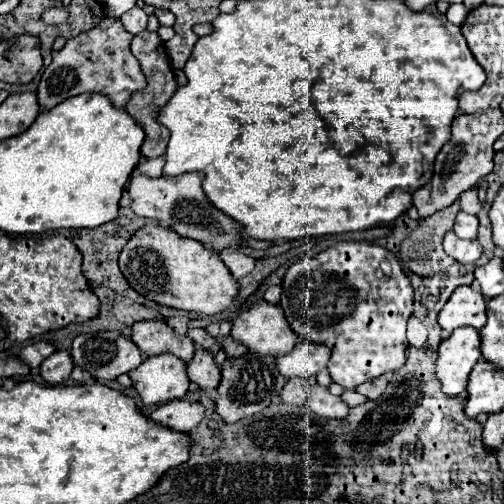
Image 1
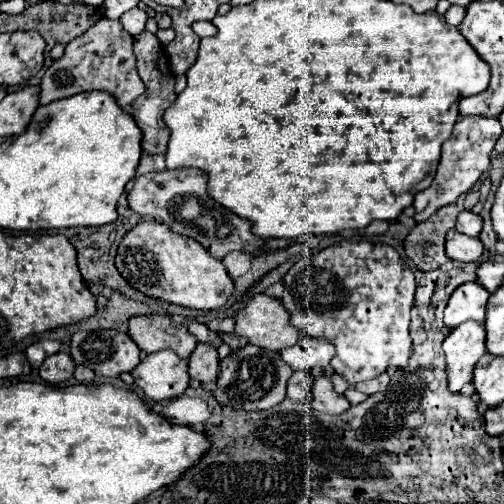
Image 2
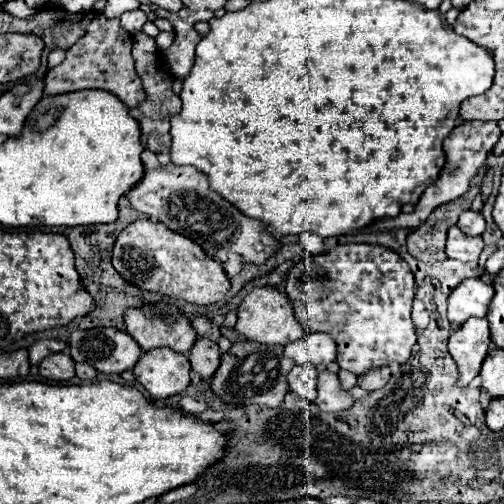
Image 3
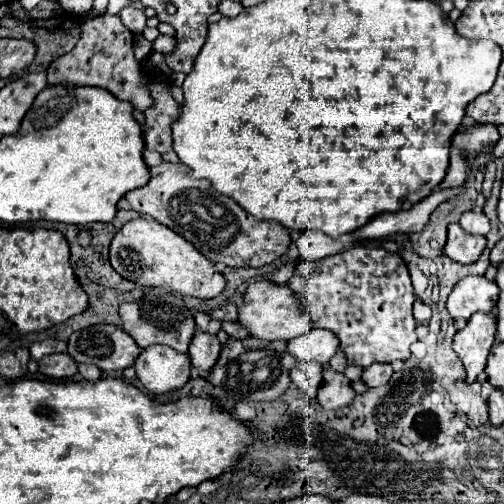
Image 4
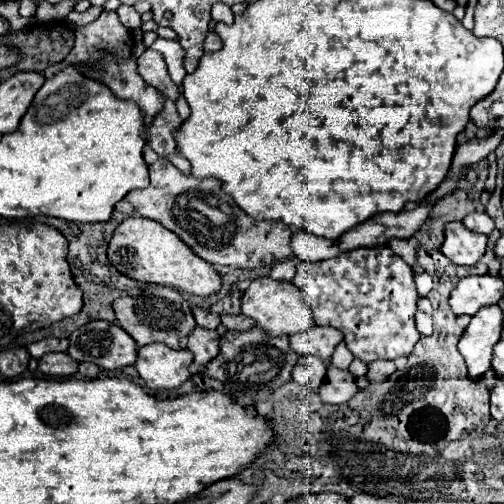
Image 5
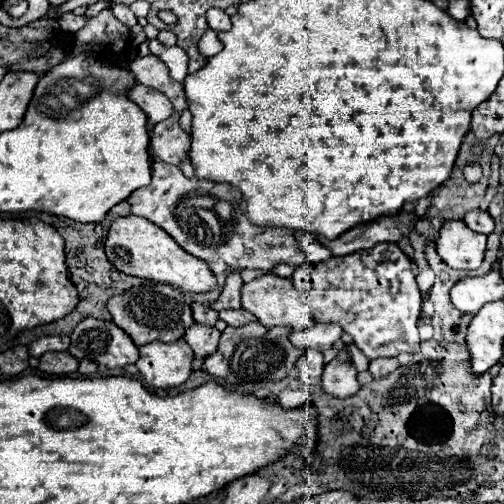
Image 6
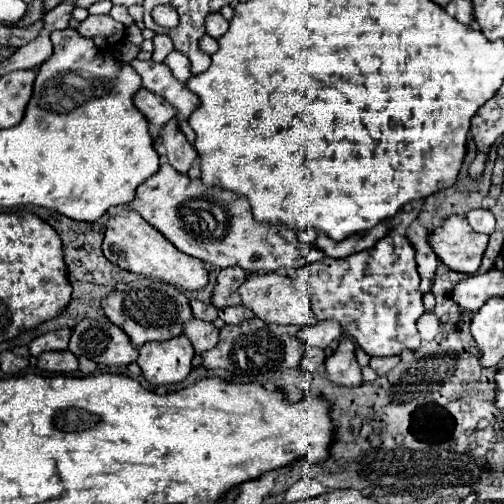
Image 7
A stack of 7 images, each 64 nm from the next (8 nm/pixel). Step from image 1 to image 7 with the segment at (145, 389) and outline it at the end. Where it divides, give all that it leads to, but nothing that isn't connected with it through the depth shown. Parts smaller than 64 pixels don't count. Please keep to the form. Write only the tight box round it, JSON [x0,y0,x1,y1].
[136,336,194,386]

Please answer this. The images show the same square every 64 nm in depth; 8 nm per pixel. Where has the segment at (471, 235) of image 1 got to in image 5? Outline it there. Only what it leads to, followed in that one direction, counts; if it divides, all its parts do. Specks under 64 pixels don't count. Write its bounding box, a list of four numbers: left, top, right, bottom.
[462,210,494,234]

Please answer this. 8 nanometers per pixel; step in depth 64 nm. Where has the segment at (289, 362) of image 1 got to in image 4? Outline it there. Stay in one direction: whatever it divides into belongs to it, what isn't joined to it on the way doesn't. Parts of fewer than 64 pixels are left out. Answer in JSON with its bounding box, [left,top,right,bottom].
[288,328,340,366]

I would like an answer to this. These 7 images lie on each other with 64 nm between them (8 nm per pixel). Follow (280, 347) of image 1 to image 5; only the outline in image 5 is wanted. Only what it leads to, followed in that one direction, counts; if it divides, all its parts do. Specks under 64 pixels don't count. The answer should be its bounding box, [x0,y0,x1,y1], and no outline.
[242,278,312,336]

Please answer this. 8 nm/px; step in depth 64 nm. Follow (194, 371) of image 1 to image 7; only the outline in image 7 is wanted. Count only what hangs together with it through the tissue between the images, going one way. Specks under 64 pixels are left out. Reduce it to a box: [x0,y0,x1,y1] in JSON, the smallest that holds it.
[184,318,218,354]

